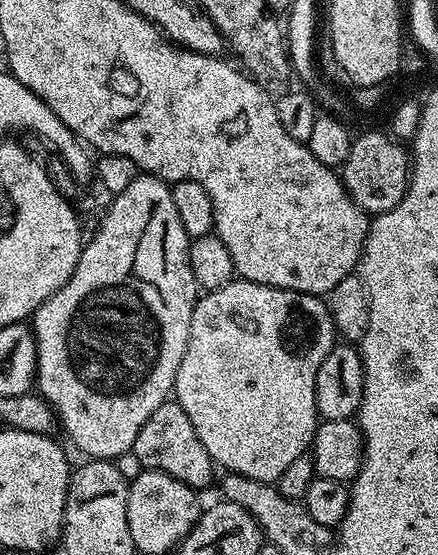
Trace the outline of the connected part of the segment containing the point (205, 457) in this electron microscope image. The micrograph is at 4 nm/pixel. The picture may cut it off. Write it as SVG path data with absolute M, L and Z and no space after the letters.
M165 402L154 410L154 414L150 414L150 418L146 418L146 426L138 430L131 453L137 456L144 470L153 468L165 472L194 489L203 490L212 480L214 462L206 446L202 446L202 438L198 438L186 410L182 410L178 403Z

